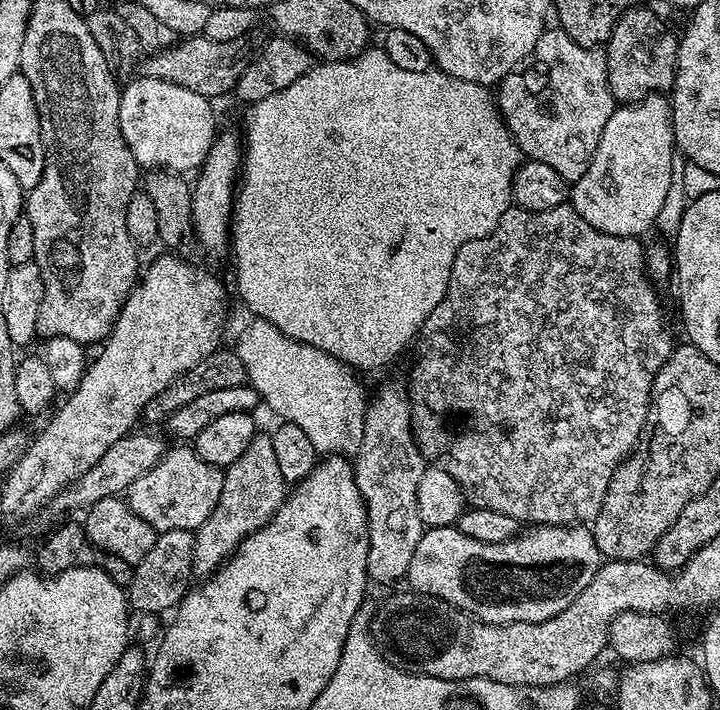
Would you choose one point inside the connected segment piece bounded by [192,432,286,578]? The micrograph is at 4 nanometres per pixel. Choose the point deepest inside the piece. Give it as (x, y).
(253, 489)

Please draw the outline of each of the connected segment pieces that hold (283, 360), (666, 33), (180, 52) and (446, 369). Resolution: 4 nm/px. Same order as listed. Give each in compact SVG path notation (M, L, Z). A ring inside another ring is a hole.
M259 318L249 319L249 324L245 326L244 333L240 336L240 341L234 345L234 351L238 359L242 362L242 366L248 375L247 383L252 385L252 389L260 395L261 401L272 412L277 412L281 417L281 421L298 426L298 430L302 430L302 434L306 434L306 438L310 438L310 446L314 446L314 450L318 454L348 454L353 450L359 450L362 446L362 430L364 429L364 412L368 408L368 400L364 396L364 388L360 385L357 369L350 367L349 364L343 364L338 358L334 358L330 354L326 354L321 348L315 348L309 344L298 342L294 338L290 338L286 334L282 334L282 330L278 330L278 326L274 326L270 322Z
M643 6L626 9L618 18L618 22L614 26L606 45L608 85L612 91L612 97L620 104L633 104L647 96L667 93L676 77L677 43L677 33L672 33L664 25L664 20L658 13L651 12L650 9L643 8Z
M202 34L190 36L173 44L171 48L151 53L143 61L142 72L146 76L174 82L178 86L186 86L186 90L194 90L194 94L202 94L209 98L224 96L227 92L229 95L250 63L249 57L247 55L244 57L240 47L242 44L239 40L214 42Z
M563 204L554 210L541 212L509 207L490 234L474 238L458 250L450 270L446 294L442 302L434 306L430 318L426 318L418 332L420 357L412 368L412 381L406 384L406 391L412 406L412 431L416 434L416 444L421 454L429 465L446 470L446 474L460 484L464 499L471 507L510 514L510 518L528 526L584 526L595 520L598 510L602 510L610 478L616 473L618 465L632 453L644 432L652 401L652 383L674 347L672 332L664 325L660 296L652 289L653 281L644 267L646 248L640 243L635 236L615 236L594 230L586 218L579 216L568 204Z

